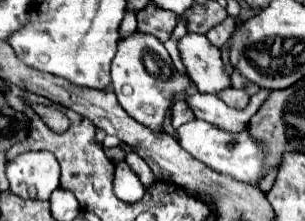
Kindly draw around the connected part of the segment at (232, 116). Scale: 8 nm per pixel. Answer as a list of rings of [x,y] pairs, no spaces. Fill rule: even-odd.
[[[260,88],[260,92],[250,98],[250,102],[244,110],[230,108],[216,94],[202,94],[202,92],[188,96],[186,102],[196,118],[206,120],[210,124],[216,124],[218,128],[224,128],[228,132],[240,132],[242,128],[248,126],[250,118],[260,110],[260,106],[266,102],[270,92],[272,90]]]

